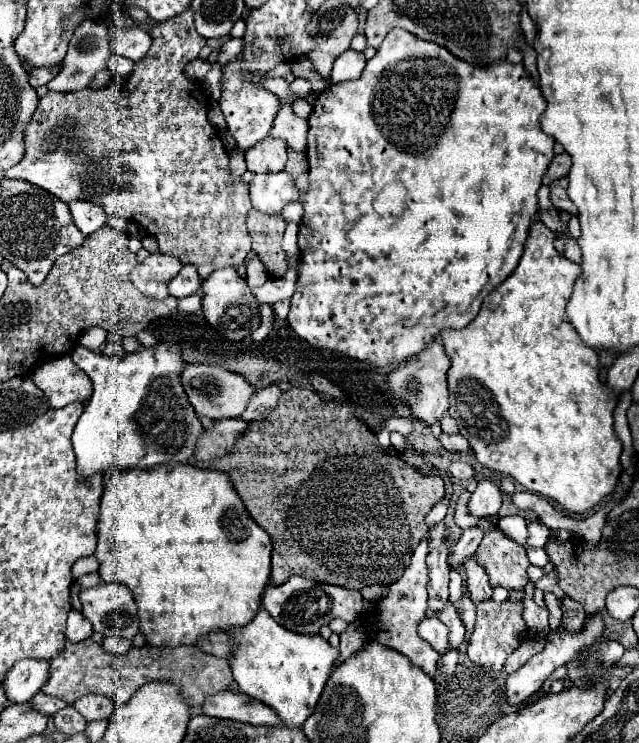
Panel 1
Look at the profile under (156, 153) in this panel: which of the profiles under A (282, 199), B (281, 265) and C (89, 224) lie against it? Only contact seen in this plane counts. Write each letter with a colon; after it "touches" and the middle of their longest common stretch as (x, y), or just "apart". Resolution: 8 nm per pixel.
A: touches (249, 196)
B: touches (247, 229)
C: touches (92, 203)

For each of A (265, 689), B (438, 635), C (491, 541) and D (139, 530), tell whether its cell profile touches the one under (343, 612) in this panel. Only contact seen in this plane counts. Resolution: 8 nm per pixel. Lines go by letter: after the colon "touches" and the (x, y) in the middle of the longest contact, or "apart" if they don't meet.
A: touches (285, 627)
B: apart
C: apart
D: touches (262, 595)

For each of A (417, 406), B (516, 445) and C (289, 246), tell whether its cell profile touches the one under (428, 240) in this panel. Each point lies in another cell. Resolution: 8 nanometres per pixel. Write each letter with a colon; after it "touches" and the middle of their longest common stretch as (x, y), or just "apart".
A: touches (420, 351)
B: touches (495, 287)
C: touches (297, 239)

